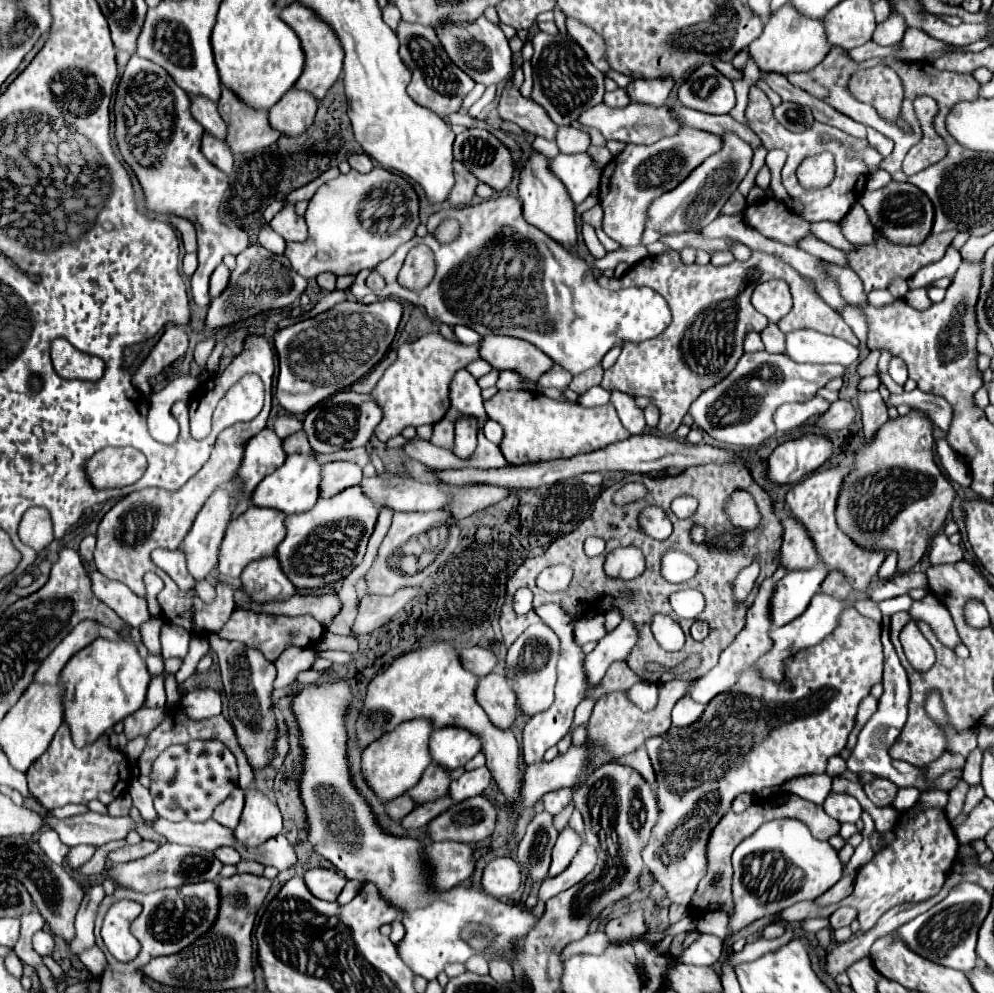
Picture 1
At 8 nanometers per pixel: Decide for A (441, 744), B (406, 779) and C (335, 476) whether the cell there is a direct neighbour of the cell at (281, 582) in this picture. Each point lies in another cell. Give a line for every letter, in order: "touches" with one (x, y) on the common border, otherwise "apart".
A: apart
B: apart
C: apart

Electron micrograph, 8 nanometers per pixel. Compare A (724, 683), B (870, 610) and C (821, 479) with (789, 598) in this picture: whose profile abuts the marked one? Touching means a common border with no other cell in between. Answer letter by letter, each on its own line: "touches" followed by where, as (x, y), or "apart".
A: touches (771, 599)
B: apart
C: touches (825, 565)

